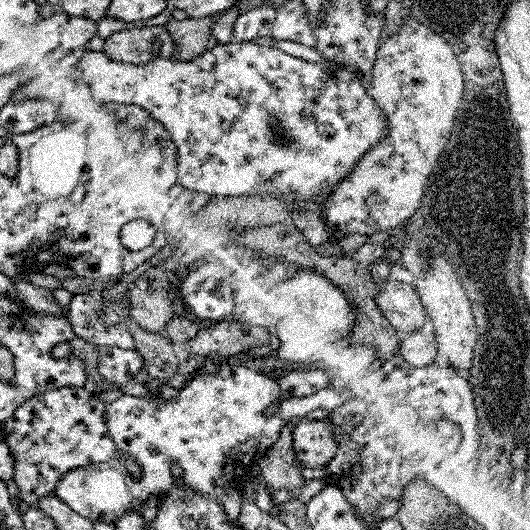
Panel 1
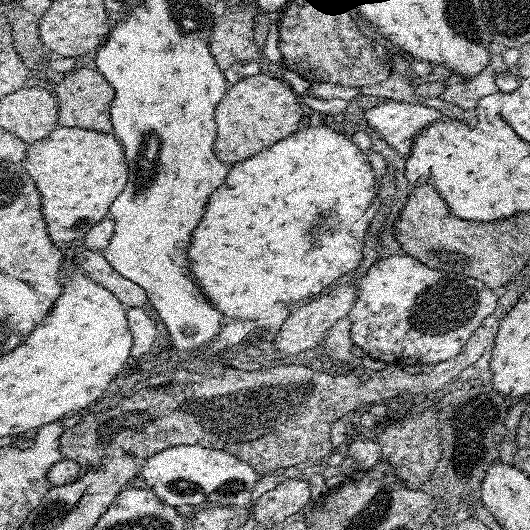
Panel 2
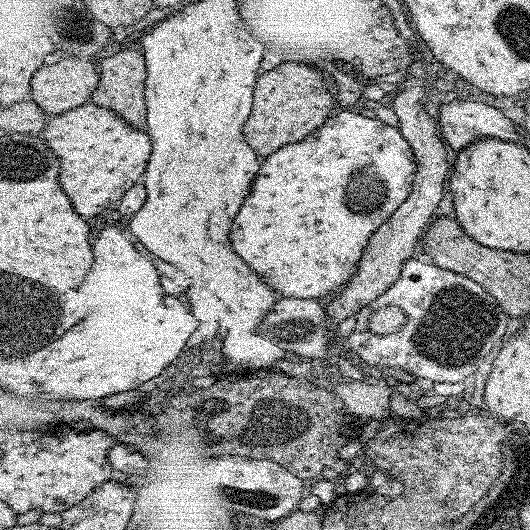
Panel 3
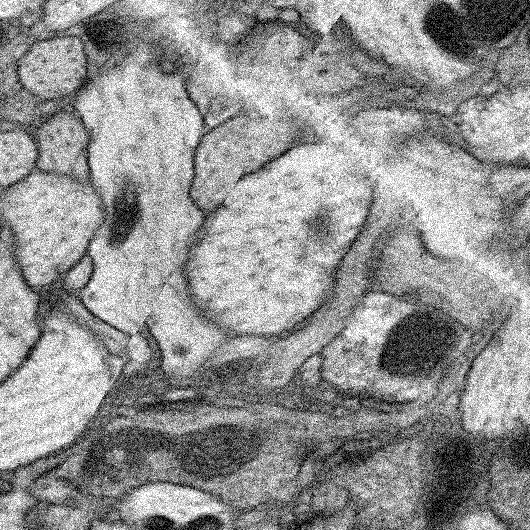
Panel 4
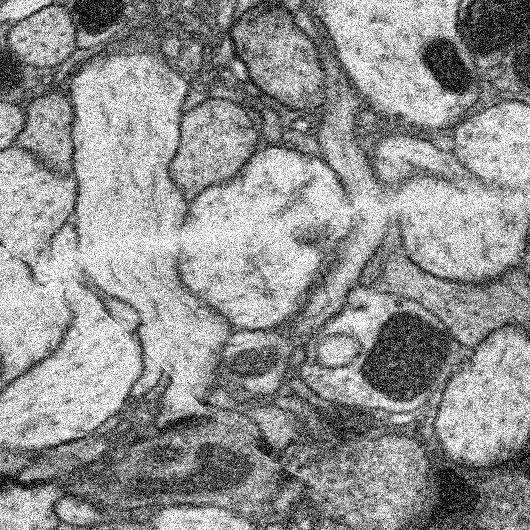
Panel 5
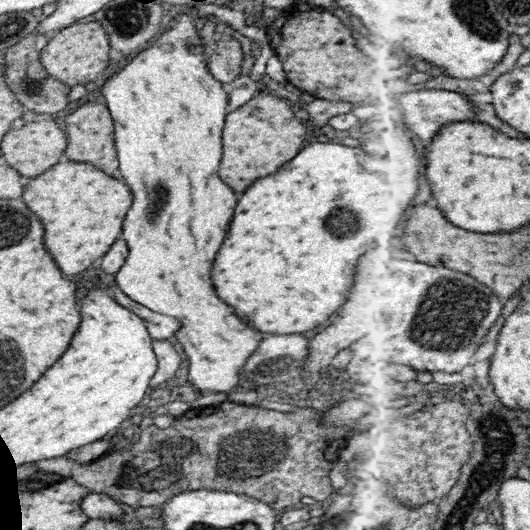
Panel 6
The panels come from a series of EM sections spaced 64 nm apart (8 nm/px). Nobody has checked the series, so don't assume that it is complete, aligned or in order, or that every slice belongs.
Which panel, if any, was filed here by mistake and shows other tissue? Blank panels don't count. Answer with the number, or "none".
1

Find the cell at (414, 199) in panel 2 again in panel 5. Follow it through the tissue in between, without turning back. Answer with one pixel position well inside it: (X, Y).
(473, 311)

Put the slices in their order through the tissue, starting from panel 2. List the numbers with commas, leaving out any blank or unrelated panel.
2, 4, 6, 3, 5

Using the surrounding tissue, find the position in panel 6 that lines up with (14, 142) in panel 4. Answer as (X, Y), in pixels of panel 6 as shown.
(41, 131)

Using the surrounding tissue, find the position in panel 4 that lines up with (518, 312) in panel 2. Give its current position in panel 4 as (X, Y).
(490, 350)

